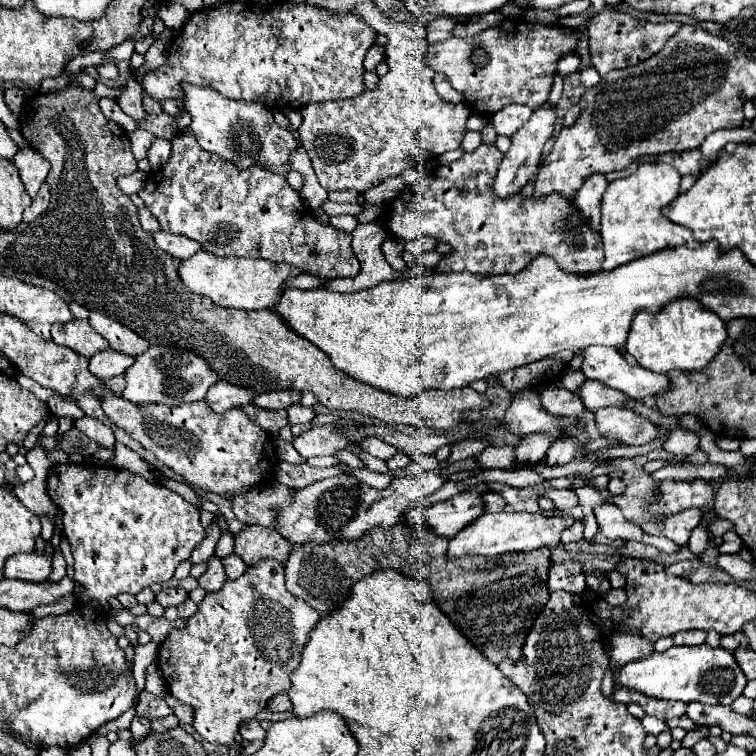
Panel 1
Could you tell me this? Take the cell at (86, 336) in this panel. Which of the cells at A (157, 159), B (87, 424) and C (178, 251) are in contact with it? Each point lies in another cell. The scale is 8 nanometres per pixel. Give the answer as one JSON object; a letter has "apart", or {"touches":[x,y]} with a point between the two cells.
{"A":"apart","B":"apart","C":"apart"}

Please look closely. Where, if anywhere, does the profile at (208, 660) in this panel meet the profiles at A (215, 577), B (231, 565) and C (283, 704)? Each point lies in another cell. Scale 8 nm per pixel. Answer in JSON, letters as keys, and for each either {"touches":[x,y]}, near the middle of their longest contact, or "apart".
{"A":{"touches":[220,587]},"B":{"touches":[239,576]},"C":{"touches":[275,695]}}

